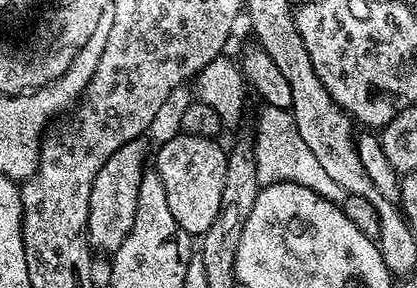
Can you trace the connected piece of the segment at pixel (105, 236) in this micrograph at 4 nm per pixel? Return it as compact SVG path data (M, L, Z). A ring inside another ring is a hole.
M146 136L125 143L125 147L117 147L109 159L105 159L105 167L97 171L97 179L93 179L93 191L89 191L89 223L87 237L91 241L92 250L103 255L113 255L121 243L125 243L125 235L129 235L129 227L133 227L133 219L137 219L137 193L141 191L141 179L148 172L149 158L153 153L153 145L147 142Z

